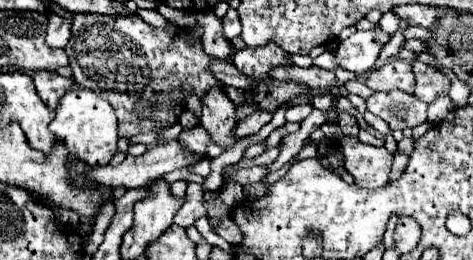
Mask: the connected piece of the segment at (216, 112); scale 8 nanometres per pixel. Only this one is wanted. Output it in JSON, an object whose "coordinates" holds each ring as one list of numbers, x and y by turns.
{"coordinates":[[216,86,216,90,208,90,202,98,202,118,200,126,208,130,212,140,224,148,230,148,238,138,232,136,232,128,236,124,236,106,232,100]]}

